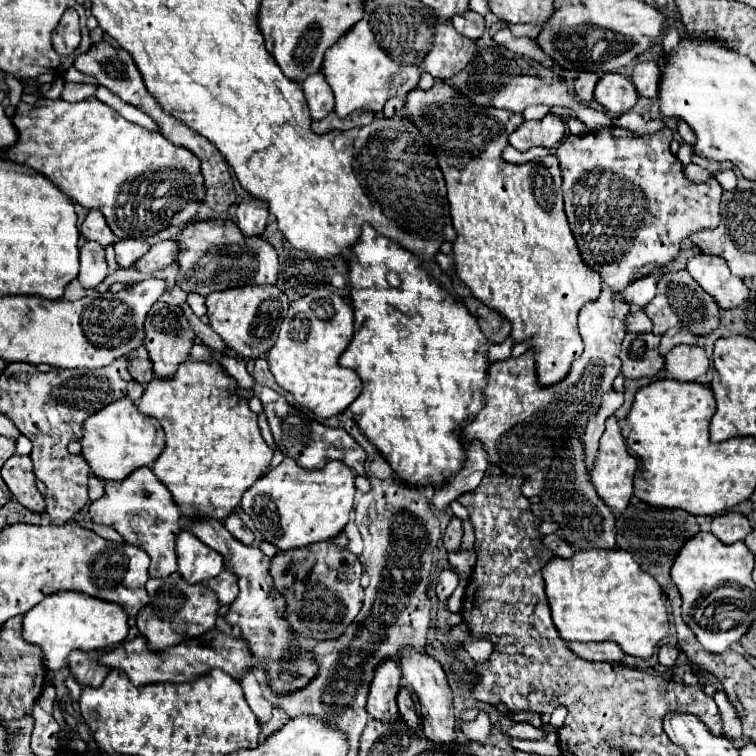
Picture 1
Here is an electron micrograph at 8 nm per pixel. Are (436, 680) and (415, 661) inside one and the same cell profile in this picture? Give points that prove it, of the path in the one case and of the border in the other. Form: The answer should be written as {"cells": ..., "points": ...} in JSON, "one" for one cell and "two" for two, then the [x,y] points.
{"cells":"one","points":[[437,673]]}

